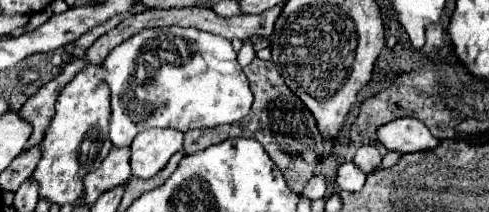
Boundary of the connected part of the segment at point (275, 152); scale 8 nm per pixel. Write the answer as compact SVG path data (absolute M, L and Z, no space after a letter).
M255 58L249 66L243 68L243 72L249 78L249 84L251 84L251 90L255 96L249 116L245 116L239 124L225 124L219 128L187 132L183 150L185 150L185 154L195 154L195 152L203 150L205 146L223 142L227 138L237 138L237 136L255 138L257 142L263 144L263 148L267 150L271 160L279 166L289 188L299 194L299 192L303 192L301 188L305 188L307 182L313 178L317 162L327 154L327 142L325 142L323 134L319 132L313 114L285 86L285 82L283 82L283 78L277 72L273 62L265 62L265 60Z

